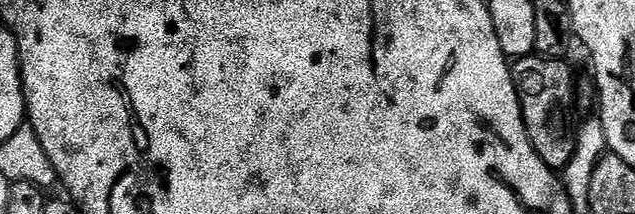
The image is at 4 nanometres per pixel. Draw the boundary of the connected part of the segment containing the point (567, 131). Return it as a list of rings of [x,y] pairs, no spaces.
[[[539,54],[528,55],[512,64],[513,84],[519,97],[525,128],[535,153],[553,171],[564,172],[575,157],[578,124],[573,124],[573,106],[578,106],[577,88],[570,64],[563,59],[544,59]]]

